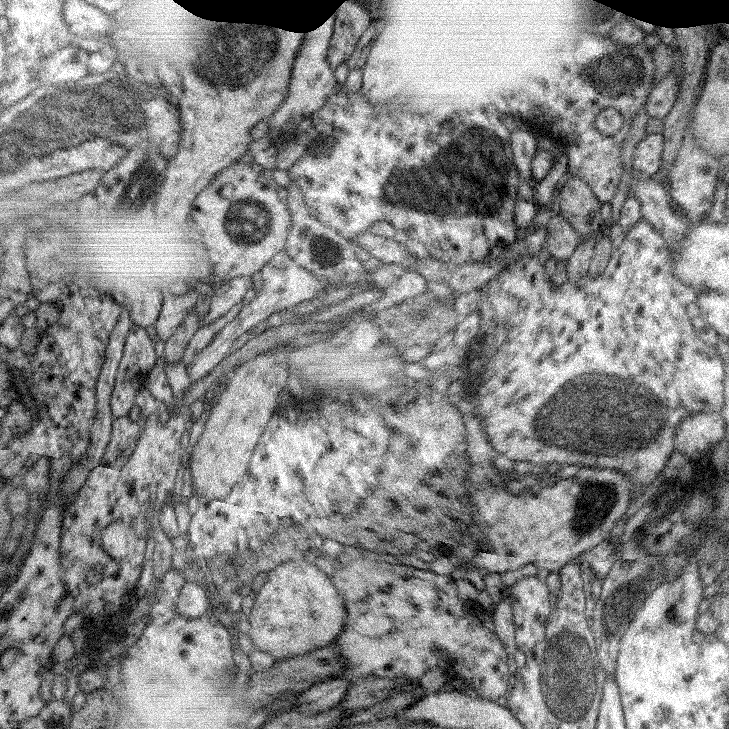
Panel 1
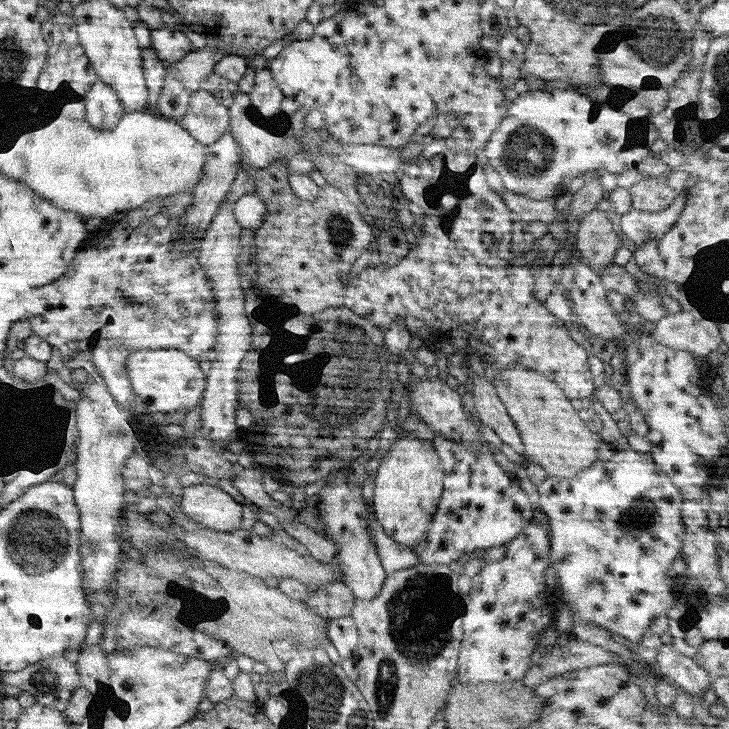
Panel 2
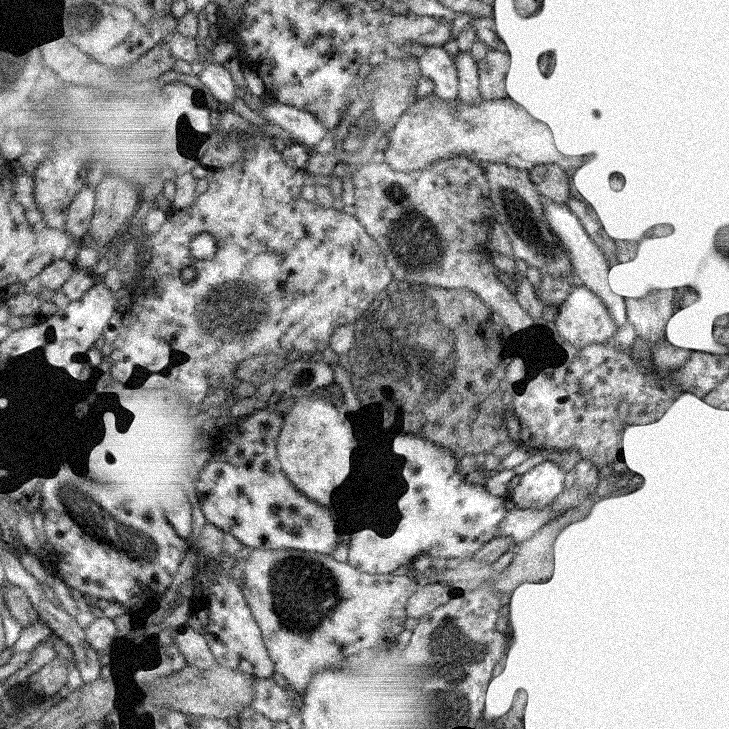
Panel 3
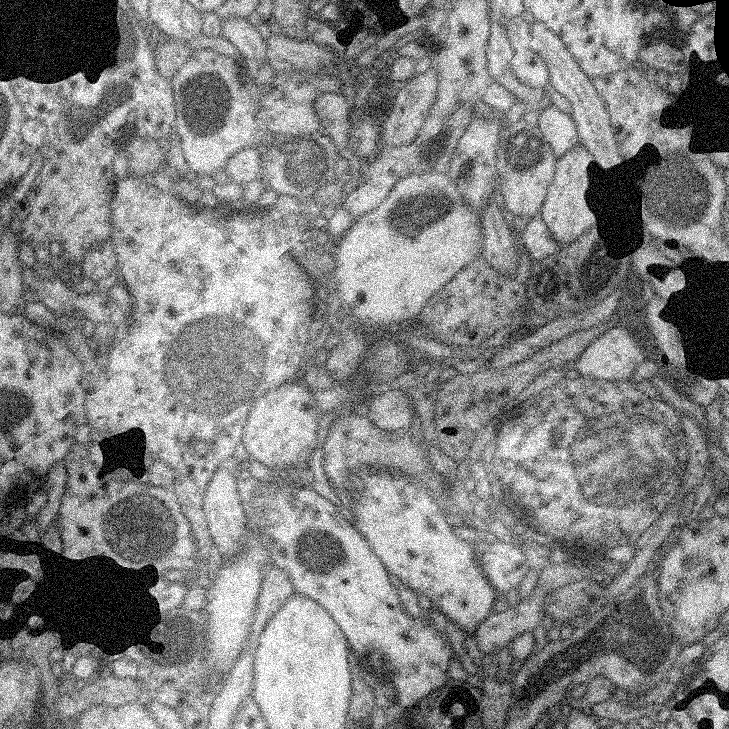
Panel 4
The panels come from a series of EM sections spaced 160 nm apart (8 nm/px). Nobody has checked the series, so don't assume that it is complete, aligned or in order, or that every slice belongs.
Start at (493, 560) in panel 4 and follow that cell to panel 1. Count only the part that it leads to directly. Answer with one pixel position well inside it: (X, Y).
(530, 603)

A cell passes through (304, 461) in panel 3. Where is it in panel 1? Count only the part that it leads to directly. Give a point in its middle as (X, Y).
(298, 614)

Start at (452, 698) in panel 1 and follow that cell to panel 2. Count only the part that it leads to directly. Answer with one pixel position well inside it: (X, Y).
(156, 688)

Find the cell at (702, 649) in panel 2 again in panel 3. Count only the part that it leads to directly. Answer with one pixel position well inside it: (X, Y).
(19, 607)

